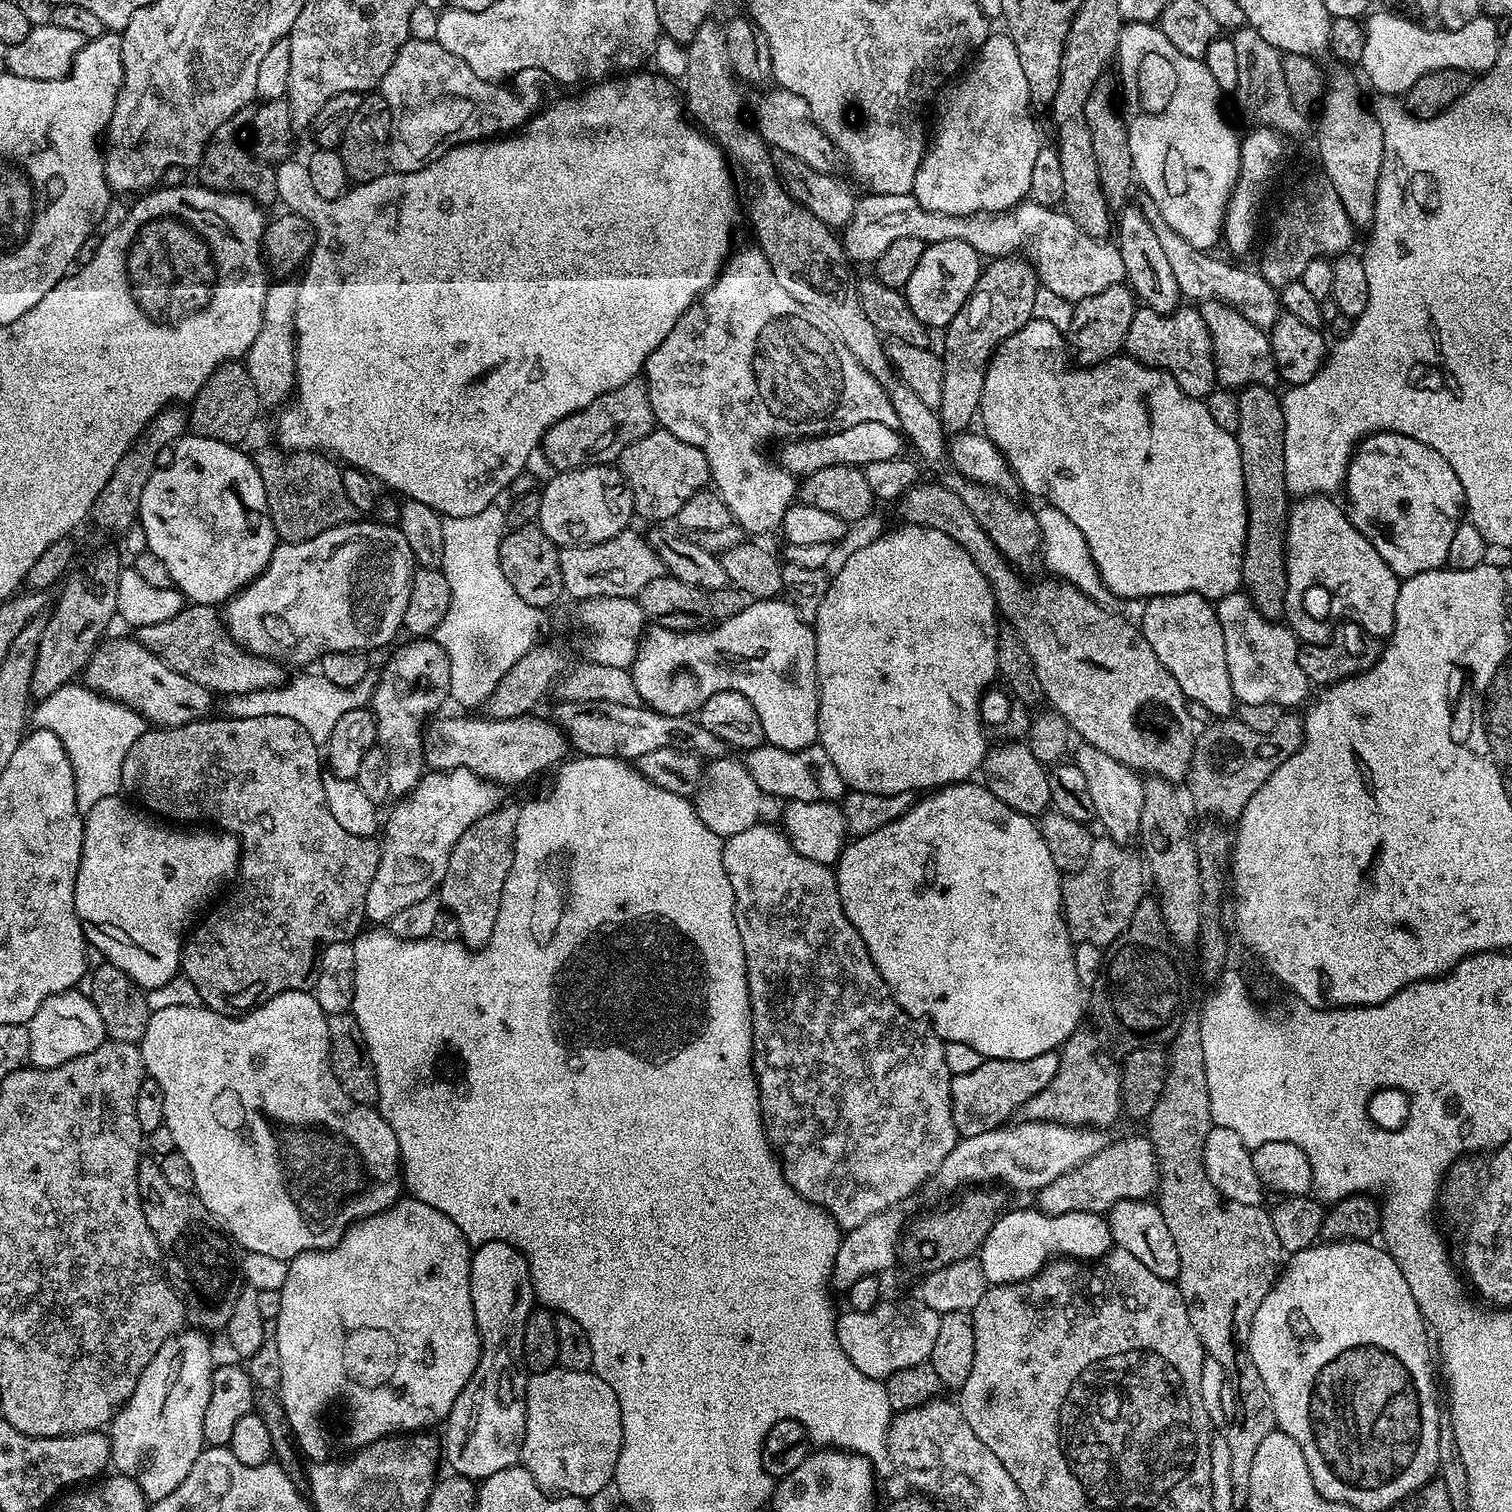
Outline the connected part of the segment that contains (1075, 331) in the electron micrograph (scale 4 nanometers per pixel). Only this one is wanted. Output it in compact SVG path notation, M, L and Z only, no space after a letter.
M1127 283L1115 284L1102 290L1102 294L1090 294L1090 298L1075 301L1074 305L1066 339L1074 349L1075 363L1080 366L1091 366L1121 355L1126 330L1130 330L1130 322L1138 307L1131 287Z

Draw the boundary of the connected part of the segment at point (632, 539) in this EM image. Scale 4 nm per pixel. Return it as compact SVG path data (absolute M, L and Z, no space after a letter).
M632 530L614 534L606 542L587 544L581 548L561 548L560 565L565 593L576 602L598 598L639 597L642 586L665 575L664 563L658 559L652 545L643 535L635 536Z

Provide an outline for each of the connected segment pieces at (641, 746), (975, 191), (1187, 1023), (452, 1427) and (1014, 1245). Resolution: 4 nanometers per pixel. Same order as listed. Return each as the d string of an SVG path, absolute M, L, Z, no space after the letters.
M618 702L597 704L557 703L555 723L567 737L569 745L581 756L601 756L638 762L642 754L653 750L682 750L695 752L701 758L719 758L725 755L726 745L710 730L687 716L667 716L647 706L618 706Z
M989 34L980 51L975 53L971 64L972 69L968 73L965 71L935 101L936 125L933 128L931 125L930 139L927 141L924 157L918 166L918 174L914 174L911 196L923 208L938 214L974 216L980 213L1007 212L1015 208L1029 195L1034 160L1042 147L1040 132L1032 121L1034 112L1028 102L1022 62L1009 36Z
M1185 1018L1178 1034L1167 1045L1168 1073L1162 1086L1162 1094L1156 1099L1152 1113L1146 1117L1146 1135L1156 1151L1156 1164L1160 1168L1160 1187L1158 1189L1158 1206L1174 1246L1178 1246L1180 1274L1178 1287L1186 1302L1186 1314L1190 1314L1190 1326L1204 1344L1204 1351L1209 1356L1218 1358L1229 1374L1234 1396L1240 1399L1240 1417L1227 1429L1226 1446L1230 1446L1230 1474L1234 1477L1234 1498L1238 1502L1247 1501L1250 1486L1250 1469L1254 1466L1254 1453L1262 1438L1276 1428L1274 1402L1270 1402L1270 1390L1258 1374L1258 1366L1248 1353L1250 1326L1262 1298L1266 1294L1282 1268L1282 1249L1278 1234L1274 1234L1274 1222L1267 1207L1255 1204L1242 1206L1242 1202L1227 1200L1210 1182L1204 1165L1204 1143L1212 1129L1210 1114L1210 1090L1206 1086L1206 1062L1202 1058L1202 1034L1200 1022L1196 1018Z
M495 1240L479 1245L472 1253L470 1266L470 1294L474 1306L474 1318L480 1331L480 1361L458 1402L450 1410L448 1419L443 1425L442 1452L453 1473L468 1480L477 1479L476 1472L487 1474L506 1470L520 1464L520 1451L524 1441L526 1426L526 1386L529 1369L524 1363L524 1327L526 1318L531 1314L536 1292L532 1288L532 1275L528 1259L512 1244L504 1240Z
M1035 1207L1032 1208L1005 1211L994 1222L990 1234L986 1234L978 1259L989 1285L1017 1284L1023 1280L1031 1280L1057 1254L1081 1262L1096 1262L1112 1251L1114 1245L1110 1226L1101 1213L1075 1212L1045 1216Z

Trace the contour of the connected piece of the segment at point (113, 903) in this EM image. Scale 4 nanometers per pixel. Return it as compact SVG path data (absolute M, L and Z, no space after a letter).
M119 795L102 798L102 802L94 802L94 806L84 816L82 858L74 886L74 906L84 931L84 939L89 945L95 951L97 948L107 963L118 966L118 970L126 973L138 987L147 990L170 982L170 978L181 971L180 953L184 950L186 933L193 923L192 915L231 876L237 875L240 842L226 831L183 832L180 829L183 827L157 822L133 807L127 799L120 799Z

